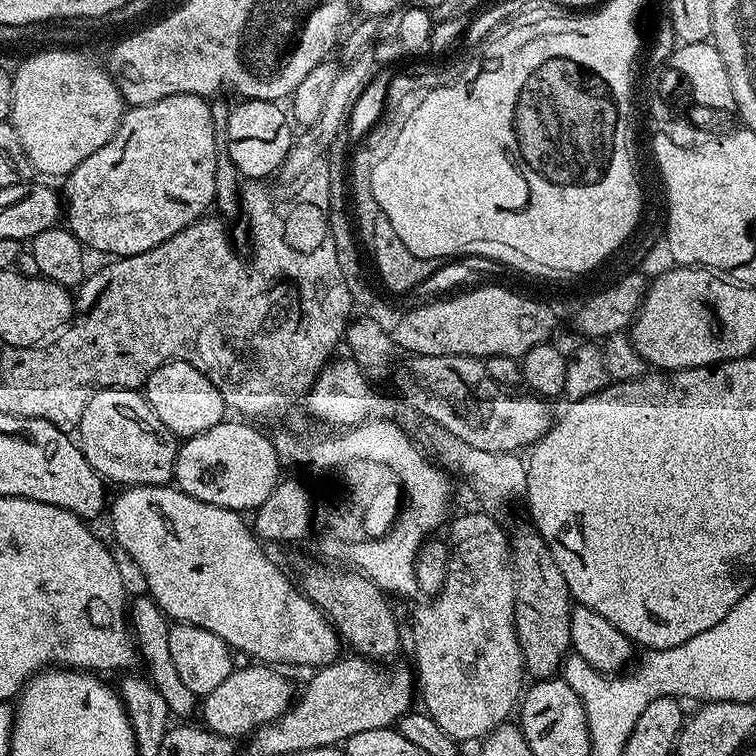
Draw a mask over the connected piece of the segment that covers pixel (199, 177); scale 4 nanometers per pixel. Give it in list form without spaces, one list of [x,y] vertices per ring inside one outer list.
[[[174,94],[170,98],[162,98],[153,104],[138,104],[129,107],[120,120],[116,132],[86,162],[82,162],[73,172],[69,172],[63,181],[62,196],[66,201],[66,227],[79,238],[80,243],[92,248],[96,252],[109,252],[109,257],[119,258],[122,256],[133,256],[142,254],[162,242],[166,242],[171,236],[176,236],[183,228],[189,228],[196,223],[213,207],[215,196],[214,176],[215,176],[215,144],[214,144],[214,123],[211,121],[211,110],[209,101],[203,96],[194,94]]]

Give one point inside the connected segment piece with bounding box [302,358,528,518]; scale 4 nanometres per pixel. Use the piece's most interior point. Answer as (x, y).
(339, 394)

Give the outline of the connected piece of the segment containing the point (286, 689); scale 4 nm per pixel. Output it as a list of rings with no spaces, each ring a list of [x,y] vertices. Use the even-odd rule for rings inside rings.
[[[263,663],[249,664],[244,668],[237,667],[233,672],[227,676],[226,680],[212,690],[208,696],[203,697],[200,706],[200,715],[202,714],[204,720],[203,725],[209,731],[219,734],[219,736],[226,736],[229,739],[247,737],[250,733],[256,731],[264,724],[270,721],[277,720],[286,709],[290,708],[296,696],[296,688],[292,686],[291,682],[280,672],[279,669],[271,665]]]

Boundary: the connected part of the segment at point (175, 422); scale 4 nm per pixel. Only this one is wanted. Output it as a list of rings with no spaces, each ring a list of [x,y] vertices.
[[[171,360],[153,368],[142,386],[142,395],[154,414],[158,414],[162,426],[166,426],[166,430],[170,430],[177,438],[197,436],[218,426],[225,419],[226,405],[218,386],[214,386],[214,382],[210,382],[202,370],[194,370],[194,366],[181,360]]]

